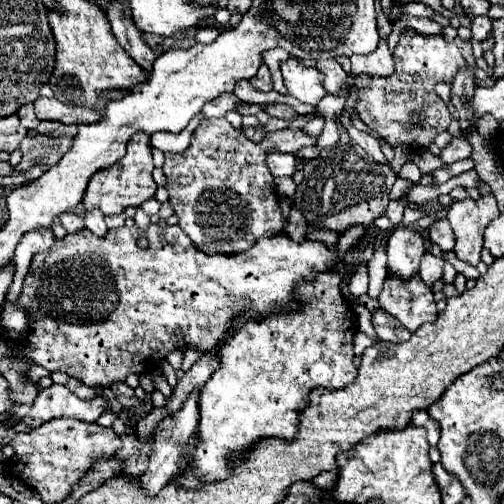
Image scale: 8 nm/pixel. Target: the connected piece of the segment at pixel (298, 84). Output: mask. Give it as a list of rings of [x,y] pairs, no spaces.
[[[288,57],[286,61],[282,61],[280,67],[282,67],[286,89],[292,97],[300,99],[302,103],[316,105],[326,95],[322,85],[324,75],[318,69],[302,65],[302,61],[296,57]]]

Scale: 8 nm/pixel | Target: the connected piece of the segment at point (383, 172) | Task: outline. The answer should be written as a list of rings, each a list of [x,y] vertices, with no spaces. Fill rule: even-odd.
[[[342,129],[340,141],[334,147],[322,149],[320,157],[304,163],[304,179],[296,187],[296,193],[286,199],[290,207],[302,211],[308,225],[344,233],[352,225],[370,225],[376,217],[384,215],[394,181],[396,175],[392,169],[374,161],[362,147],[354,145],[350,135]]]

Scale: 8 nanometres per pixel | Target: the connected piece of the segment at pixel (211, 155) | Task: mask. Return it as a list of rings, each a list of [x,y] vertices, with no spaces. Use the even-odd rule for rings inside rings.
[[[226,117],[204,119],[194,131],[190,147],[184,153],[166,153],[162,167],[168,179],[168,203],[194,247],[208,255],[234,255],[250,249],[260,237],[280,233],[286,223],[282,221],[280,197],[266,165],[266,155],[272,151],[296,153],[298,145],[312,147],[316,141],[316,137],[310,137],[302,129],[284,129],[268,133],[260,143],[252,143]]]

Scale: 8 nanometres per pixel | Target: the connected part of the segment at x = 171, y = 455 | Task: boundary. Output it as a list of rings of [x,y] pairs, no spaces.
[[[194,389],[194,391],[188,395],[188,399],[182,403],[182,407],[180,407],[176,413],[172,413],[170,417],[166,417],[166,419],[158,425],[154,449],[152,449],[152,455],[150,455],[150,465],[148,465],[148,469],[144,471],[144,475],[142,475],[142,487],[144,487],[144,491],[148,491],[148,493],[160,491],[160,489],[172,479],[172,475],[176,473],[178,463],[180,463],[180,459],[182,459],[182,451],[186,449],[186,441],[188,441],[188,437],[190,437],[190,435],[196,431],[196,427],[198,427],[198,419],[200,419],[198,399],[200,399],[200,391]]]

